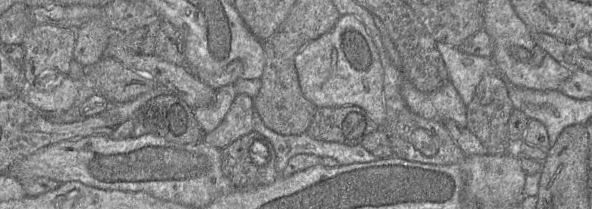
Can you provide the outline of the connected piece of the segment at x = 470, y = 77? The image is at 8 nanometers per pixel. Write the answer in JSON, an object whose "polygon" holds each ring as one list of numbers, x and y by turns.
{"polygon":[[436,42,436,47,443,58,449,81,465,105,472,101,476,87,485,74,500,74,492,56,473,56,441,42]]}

